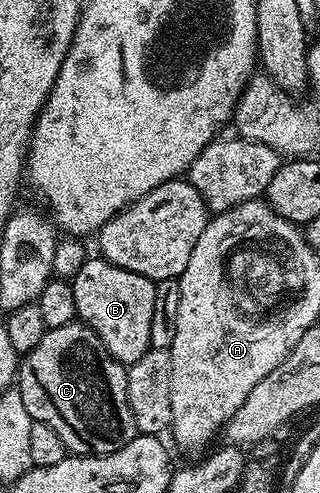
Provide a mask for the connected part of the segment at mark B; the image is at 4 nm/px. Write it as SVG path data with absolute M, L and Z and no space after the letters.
M99 255L89 256L88 261L82 263L82 271L78 271L78 275L71 278L71 282L77 318L96 332L98 339L102 339L106 351L110 351L112 358L125 367L142 359L142 355L146 355L146 351L152 348L150 322L154 316L156 282L134 271L126 271L126 267L118 267Z

